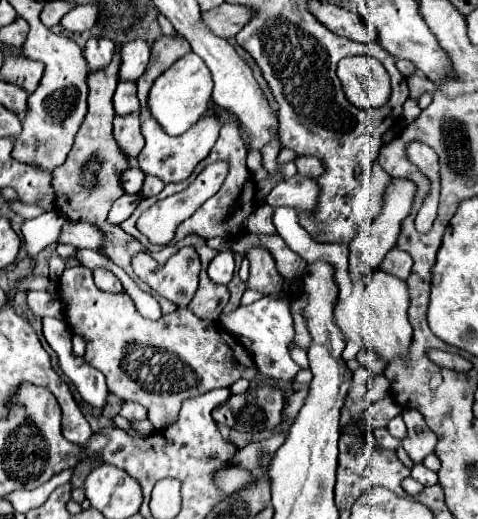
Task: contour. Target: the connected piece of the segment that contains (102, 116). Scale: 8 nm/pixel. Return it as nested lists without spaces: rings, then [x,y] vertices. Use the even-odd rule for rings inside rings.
[[[118,45],[118,51],[112,59],[112,63],[104,71],[96,71],[96,73],[88,75],[88,87],[90,87],[88,113],[82,121],[82,127],[76,133],[74,147],[70,149],[66,161],[54,169],[54,187],[58,191],[56,209],[62,215],[66,215],[70,221],[90,221],[90,223],[98,225],[106,235],[104,251],[110,257],[110,261],[114,261],[118,267],[122,267],[136,281],[136,285],[142,291],[152,293],[152,289],[140,277],[136,277],[136,273],[130,265],[130,253],[140,253],[140,251],[144,251],[144,247],[140,245],[138,239],[124,233],[118,225],[110,225],[106,221],[106,213],[108,213],[112,201],[116,201],[124,193],[120,187],[120,171],[128,167],[126,157],[122,157],[120,149],[116,147],[116,141],[112,139],[112,119],[114,119],[112,95],[118,85],[118,79],[116,79],[118,65],[120,65],[120,45]]]

